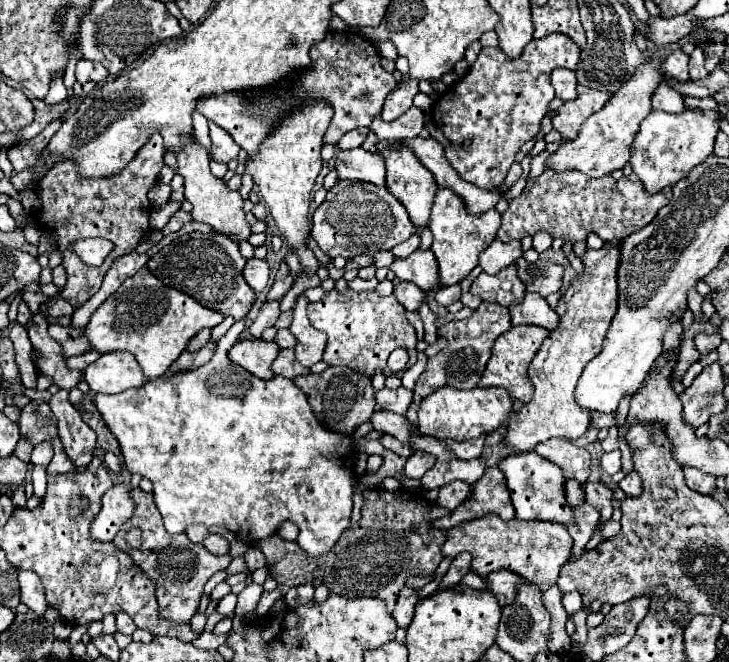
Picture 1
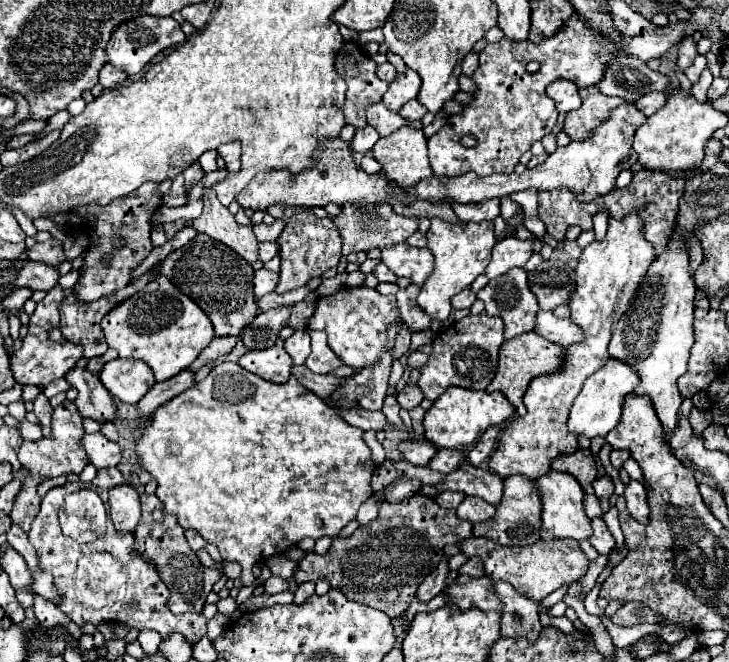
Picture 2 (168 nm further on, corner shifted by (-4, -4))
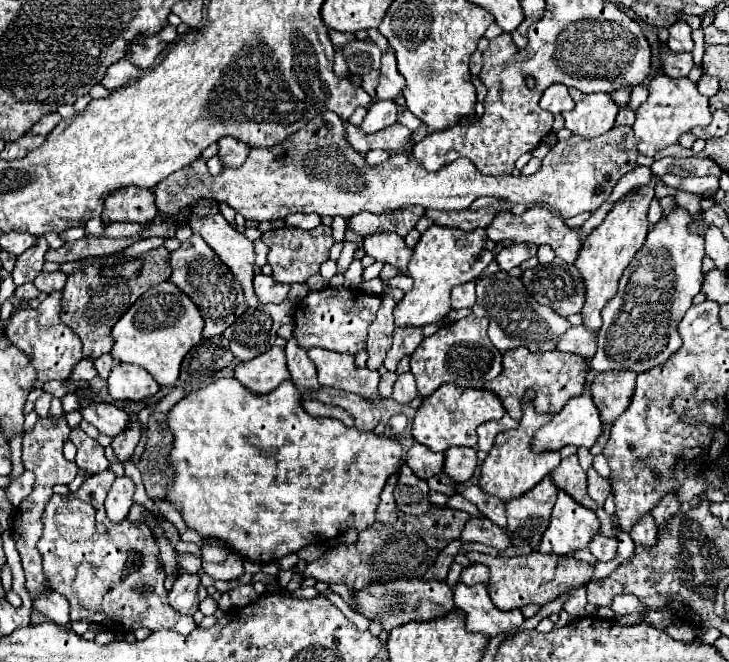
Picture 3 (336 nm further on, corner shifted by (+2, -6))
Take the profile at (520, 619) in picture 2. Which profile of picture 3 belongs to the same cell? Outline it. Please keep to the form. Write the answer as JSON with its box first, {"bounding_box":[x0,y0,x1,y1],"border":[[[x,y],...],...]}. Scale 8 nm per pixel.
{"bounding_box":[454,584,524,636],"border":[[[486,584],[476,586],[454,586],[454,604],[466,612],[466,624],[470,632],[484,632],[486,636],[508,634],[518,630],[524,624],[524,616],[518,608],[514,610],[498,610],[490,596]]]}

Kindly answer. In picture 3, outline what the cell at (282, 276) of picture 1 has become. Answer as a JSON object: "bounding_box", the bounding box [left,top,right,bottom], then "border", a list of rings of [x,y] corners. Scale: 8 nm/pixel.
{"bounding_box":[262,224,334,284],"border":[[[320,224],[314,230],[302,230],[302,228],[278,228],[262,234],[262,242],[270,248],[268,252],[268,264],[272,266],[272,278],[280,284],[292,284],[292,282],[306,282],[310,276],[320,272],[320,264],[328,260],[328,252],[334,244],[332,228]]]}

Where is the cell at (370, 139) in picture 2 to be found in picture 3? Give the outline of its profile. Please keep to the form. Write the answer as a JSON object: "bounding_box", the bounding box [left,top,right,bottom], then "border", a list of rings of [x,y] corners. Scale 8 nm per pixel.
{"bounding_box":[360,100,400,134],"border":[[[378,100],[368,110],[364,122],[360,124],[360,130],[364,134],[374,134],[374,132],[378,132],[382,128],[388,128],[388,126],[396,124],[398,122],[398,116],[400,116],[400,106],[398,104],[394,104],[392,100],[386,100],[386,102],[380,102]]]}

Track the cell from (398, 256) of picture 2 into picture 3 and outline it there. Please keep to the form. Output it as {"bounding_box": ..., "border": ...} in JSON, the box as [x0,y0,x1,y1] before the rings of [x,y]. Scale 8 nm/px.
{"bounding_box":[364,232,412,274],"border":[[[384,232],[376,236],[366,236],[364,252],[382,264],[398,268],[402,274],[408,274],[408,262],[412,260],[412,250],[404,244],[402,236]]]}

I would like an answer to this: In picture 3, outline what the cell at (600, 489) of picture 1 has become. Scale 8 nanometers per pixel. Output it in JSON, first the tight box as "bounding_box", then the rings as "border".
{"bounding_box":[588,468,610,506],"border":[[[590,468],[588,470],[588,494],[590,494],[590,498],[598,506],[604,506],[608,492],[610,492],[610,482],[606,478],[602,478],[594,468]]]}

